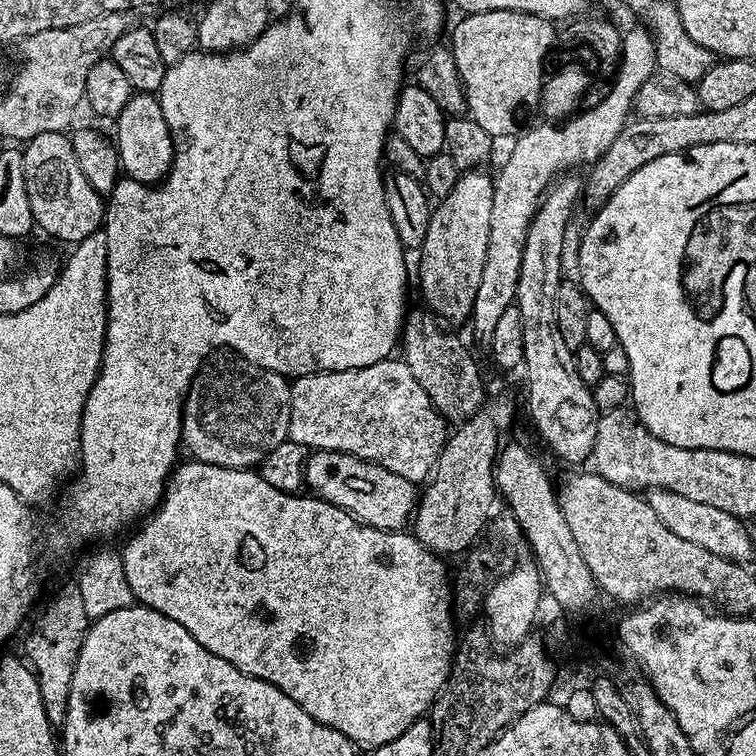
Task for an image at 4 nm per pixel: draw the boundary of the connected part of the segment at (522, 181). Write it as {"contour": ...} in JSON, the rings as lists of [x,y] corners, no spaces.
{"contour":[[[638,27],[623,33],[619,45],[620,73],[612,89],[585,112],[580,110],[563,122],[543,122],[529,132],[521,131],[511,141],[512,149],[500,173],[495,173],[492,181],[494,202],[490,209],[490,242],[486,242],[486,266],[482,266],[482,279],[478,281],[478,294],[474,298],[470,317],[471,343],[476,343],[480,350],[488,349],[500,315],[516,302],[518,273],[522,271],[522,252],[526,250],[530,222],[552,181],[561,174],[576,170],[579,164],[591,166],[602,158],[633,115],[638,90],[642,90],[644,83],[657,75],[653,35],[647,27]]]}

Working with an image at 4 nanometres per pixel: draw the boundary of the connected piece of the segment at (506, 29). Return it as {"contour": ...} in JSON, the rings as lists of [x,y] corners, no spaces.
{"contour":[[[518,10],[470,12],[459,18],[450,47],[466,94],[467,115],[494,138],[515,137],[520,107],[535,105],[541,99],[541,88],[546,79],[544,59],[556,40],[553,21]]]}

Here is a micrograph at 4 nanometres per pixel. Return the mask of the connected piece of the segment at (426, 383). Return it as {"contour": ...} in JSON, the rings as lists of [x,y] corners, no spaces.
{"contour":[[[420,308],[413,312],[411,309],[404,317],[402,359],[429,395],[430,402],[434,402],[436,409],[444,415],[445,421],[463,422],[473,416],[486,399],[480,368],[475,358],[468,353],[469,345],[464,345],[454,333],[447,332],[452,330],[445,327],[431,311]]]}

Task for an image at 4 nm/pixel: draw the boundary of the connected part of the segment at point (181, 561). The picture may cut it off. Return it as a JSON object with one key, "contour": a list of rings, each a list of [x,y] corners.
{"contour":[[[189,459],[187,463],[184,465],[181,463],[179,466],[173,467],[172,475],[168,477],[163,493],[159,497],[159,500],[161,499],[160,505],[153,510],[152,516],[145,518],[144,525],[125,542],[124,548],[122,547],[120,552],[120,561],[126,570],[126,582],[130,582],[130,590],[136,595],[137,601],[145,608],[153,608],[162,614],[166,614],[166,618],[174,618],[174,622],[178,622],[178,626],[186,626],[186,630],[190,630],[190,634],[199,644],[206,646],[206,650],[210,650],[210,654],[218,654],[218,658],[226,658],[226,662],[230,662],[230,666],[250,674],[254,678],[265,680],[274,686],[278,686],[278,690],[282,690],[282,694],[294,698],[294,702],[298,702],[298,706],[302,706],[302,710],[306,710],[306,714],[310,714],[310,718],[314,718],[318,722],[338,730],[347,740],[352,741],[357,749],[364,750],[365,748],[365,750],[371,750],[382,746],[386,742],[398,738],[398,734],[402,734],[402,730],[406,730],[406,726],[410,726],[415,720],[421,719],[431,709],[432,705],[436,703],[436,697],[444,689],[444,683],[447,682],[448,677],[452,675],[452,662],[458,647],[458,632],[452,629],[454,592],[450,587],[450,576],[448,580],[448,568],[440,561],[443,559],[437,553],[431,552],[422,541],[416,539],[411,531],[384,532],[381,528],[366,526],[361,520],[355,520],[346,510],[342,510],[338,506],[320,499],[318,496],[274,490],[274,486],[270,486],[270,482],[266,482],[260,477],[259,471],[249,470],[245,467],[223,468],[213,464],[204,464],[201,460],[193,459]]]}

